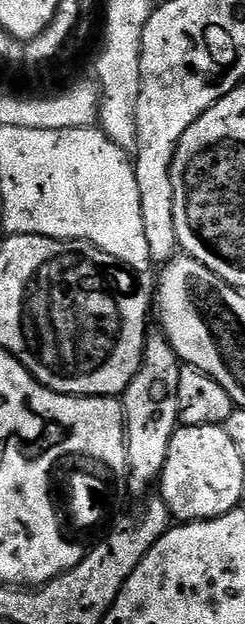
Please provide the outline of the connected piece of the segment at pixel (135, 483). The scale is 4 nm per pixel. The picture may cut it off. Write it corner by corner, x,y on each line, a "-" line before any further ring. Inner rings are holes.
156,330
145,339
144,353
138,374
130,382
128,389
122,393
124,405
124,441
128,455
129,493
147,497
148,487
155,485
166,466
170,450
170,438
176,433
180,424
178,410
178,378
182,362
172,349
163,331

